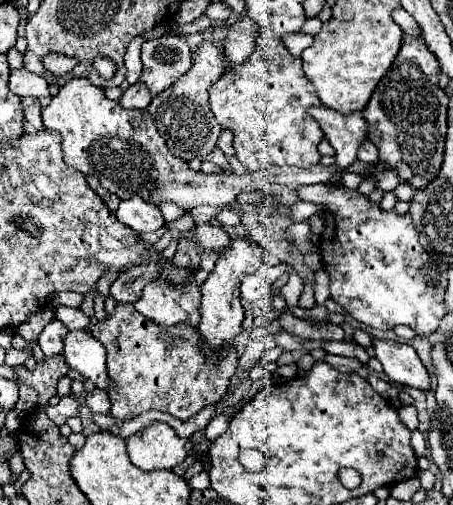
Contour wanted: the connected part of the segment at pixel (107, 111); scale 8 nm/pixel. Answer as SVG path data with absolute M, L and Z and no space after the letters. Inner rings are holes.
M70 79L70 83L60 87L60 93L52 97L52 101L42 109L42 119L44 127L50 131L60 133L62 137L62 151L64 151L64 161L68 167L84 173L84 175L94 175L98 177L100 185L118 195L120 199L132 199L140 197L148 203L160 205L160 203L176 203L182 209L190 211L200 205L212 205L212 207L226 207L236 201L236 195L242 191L254 191L268 181L262 181L262 171L256 173L246 173L246 175L234 175L234 173L216 173L208 175L202 171L190 169L188 161L178 159L162 139L162 135L156 131L154 121L150 119L148 111L144 109L122 109L116 101L110 101L102 89L98 89L94 83L88 79Z

